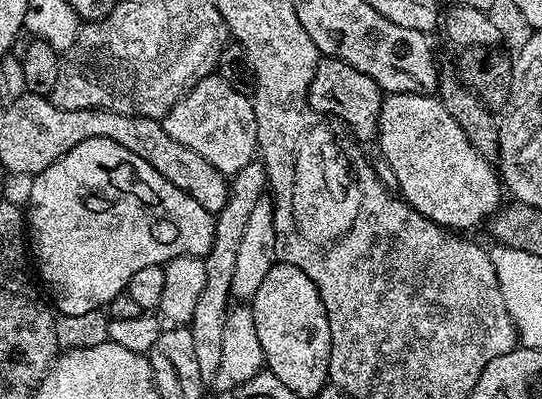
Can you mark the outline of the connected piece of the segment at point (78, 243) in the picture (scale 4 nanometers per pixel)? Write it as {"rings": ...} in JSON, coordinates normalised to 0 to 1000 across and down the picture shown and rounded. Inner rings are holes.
{"rings":[[[170,346],[153,351],[153,361],[138,361],[138,371],[131,371],[131,381],[124,381],[124,391],[101,401],[101,411],[94,411],[87,421],[79,421],[79,431],[61,439],[57,491],[50,519],[50,596],[57,609],[57,637],[65,649],[66,674],[68,667],[76,674],[74,714],[87,729],[89,754],[100,779],[107,789],[140,792],[151,789],[153,782],[199,769],[201,757],[212,752],[212,742],[232,734],[242,692],[249,692],[249,682],[256,682],[256,672],[303,667],[317,647],[328,647],[339,637],[354,647],[376,647],[389,614],[389,541],[382,531],[382,521],[375,521],[375,511],[367,511],[367,501],[345,491],[345,481],[338,481],[338,471],[323,471],[323,461],[315,461],[315,451],[308,451],[308,441],[293,441],[293,431],[286,431],[286,421],[279,421],[279,411],[271,411],[271,401],[264,401],[264,391],[249,391],[249,381],[234,381],[234,371],[227,371],[227,361],[212,361],[212,351]]]}

